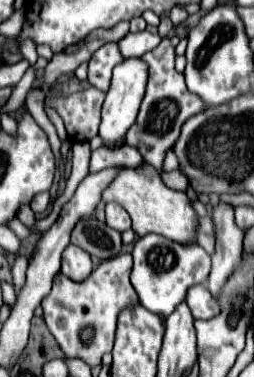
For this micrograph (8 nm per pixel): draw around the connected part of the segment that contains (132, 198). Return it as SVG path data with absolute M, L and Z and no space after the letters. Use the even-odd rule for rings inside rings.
M145 163L137 169L121 167L117 177L101 193L101 199L103 199L103 203L115 201L121 207L125 207L133 221L133 231L139 237L143 237L147 233L159 233L177 243L195 243L197 213L193 211L187 195L183 191L173 191L167 185L163 185L159 171L153 169L149 163Z

